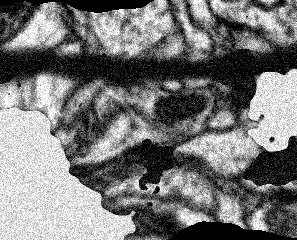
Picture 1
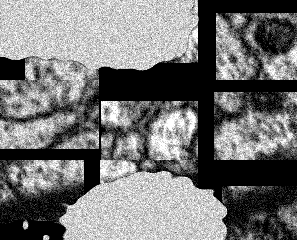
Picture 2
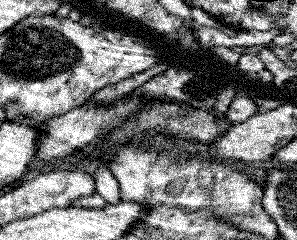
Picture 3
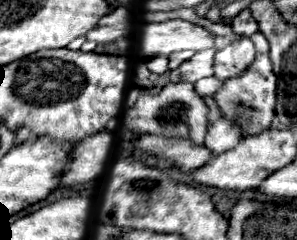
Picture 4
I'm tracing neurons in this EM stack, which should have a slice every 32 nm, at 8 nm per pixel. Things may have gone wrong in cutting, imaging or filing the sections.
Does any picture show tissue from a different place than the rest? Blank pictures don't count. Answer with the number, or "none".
2

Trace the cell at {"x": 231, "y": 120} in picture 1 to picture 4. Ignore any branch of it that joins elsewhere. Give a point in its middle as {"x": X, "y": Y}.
{"x": 222, "y": 138}

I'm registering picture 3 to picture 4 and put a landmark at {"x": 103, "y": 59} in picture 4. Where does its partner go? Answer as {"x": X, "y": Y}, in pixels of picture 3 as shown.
{"x": 94, "y": 32}

